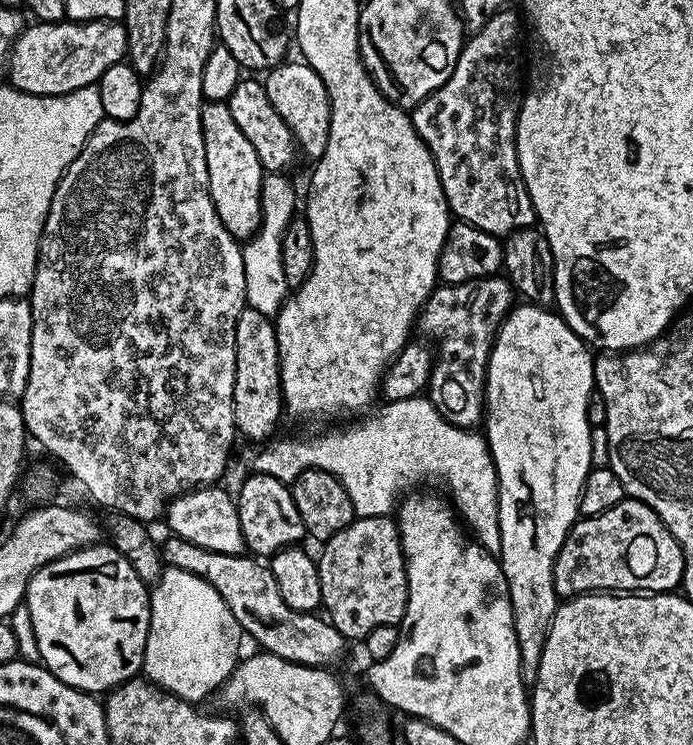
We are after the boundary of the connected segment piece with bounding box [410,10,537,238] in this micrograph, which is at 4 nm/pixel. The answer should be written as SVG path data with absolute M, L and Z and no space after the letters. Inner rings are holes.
M512 10L494 14L465 39L464 49L458 54L458 62L450 78L446 78L446 82L442 82L438 90L430 93L410 112L414 130L420 135L436 163L449 213L457 221L478 226L478 230L486 230L497 238L507 238L512 233L531 228L537 223L536 211L530 202L522 170L518 166L516 149L518 114L526 91L526 75L520 69L520 51L523 48L524 36L520 33L519 18Z

